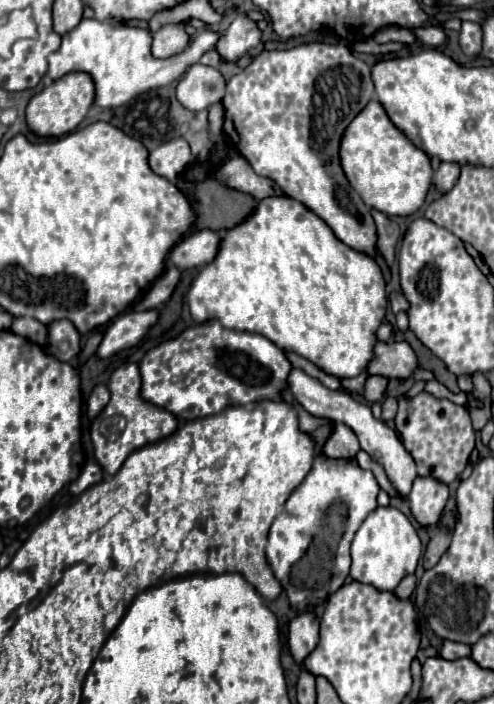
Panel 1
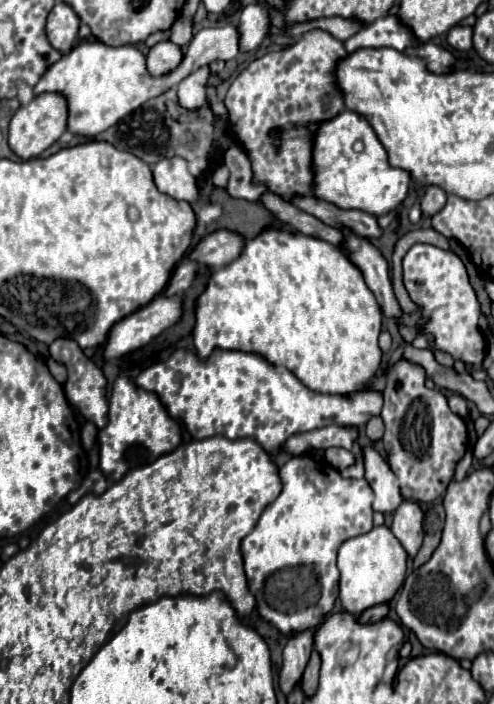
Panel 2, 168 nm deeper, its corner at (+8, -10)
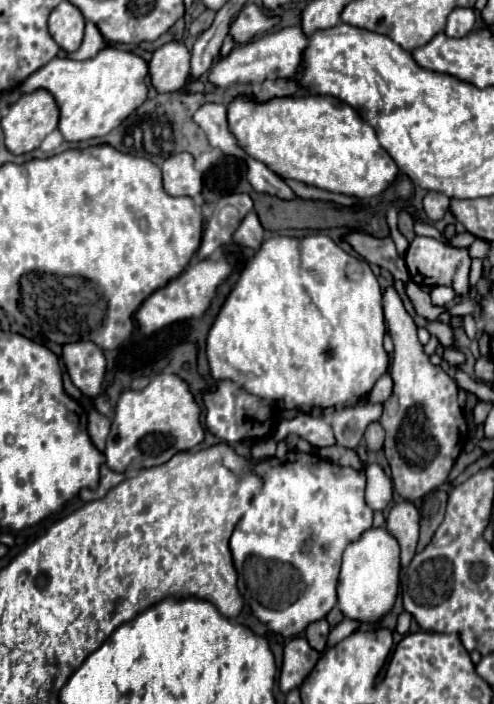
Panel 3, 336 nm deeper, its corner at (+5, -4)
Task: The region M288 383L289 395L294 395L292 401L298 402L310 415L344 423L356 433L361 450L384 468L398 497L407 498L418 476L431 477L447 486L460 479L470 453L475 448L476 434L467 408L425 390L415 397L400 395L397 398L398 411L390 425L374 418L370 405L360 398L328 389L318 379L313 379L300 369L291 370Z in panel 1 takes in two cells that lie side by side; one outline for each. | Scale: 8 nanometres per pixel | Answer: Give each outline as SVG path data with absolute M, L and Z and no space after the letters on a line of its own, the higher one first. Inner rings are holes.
M293 368L291 370L288 383L289 395L291 393L294 395L291 398L292 401L298 402L310 415L314 415L316 418L325 417L330 419L331 422L348 425L356 433L361 450L366 451L371 459L384 468L392 488L398 493L398 497L407 498L407 495L411 493L418 473L414 459L407 453L399 434L392 425L386 424L384 420L374 418L370 405L360 398L355 398L355 396L343 391L328 389L318 379L313 379L313 377L306 375L304 371L300 371L300 369Z
M422 390L415 397L400 395L398 411L391 423L407 453L414 459L419 477L431 477L444 485L450 485L468 464L470 453L475 448L476 434L465 406Z

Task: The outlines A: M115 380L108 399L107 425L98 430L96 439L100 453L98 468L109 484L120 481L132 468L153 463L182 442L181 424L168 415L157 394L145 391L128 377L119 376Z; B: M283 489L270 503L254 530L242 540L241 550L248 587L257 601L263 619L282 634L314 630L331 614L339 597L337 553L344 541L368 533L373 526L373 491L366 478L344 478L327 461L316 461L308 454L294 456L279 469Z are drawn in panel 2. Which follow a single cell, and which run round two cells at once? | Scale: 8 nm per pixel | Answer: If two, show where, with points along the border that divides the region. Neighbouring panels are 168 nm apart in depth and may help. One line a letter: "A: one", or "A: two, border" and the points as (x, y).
A: one
B: one

